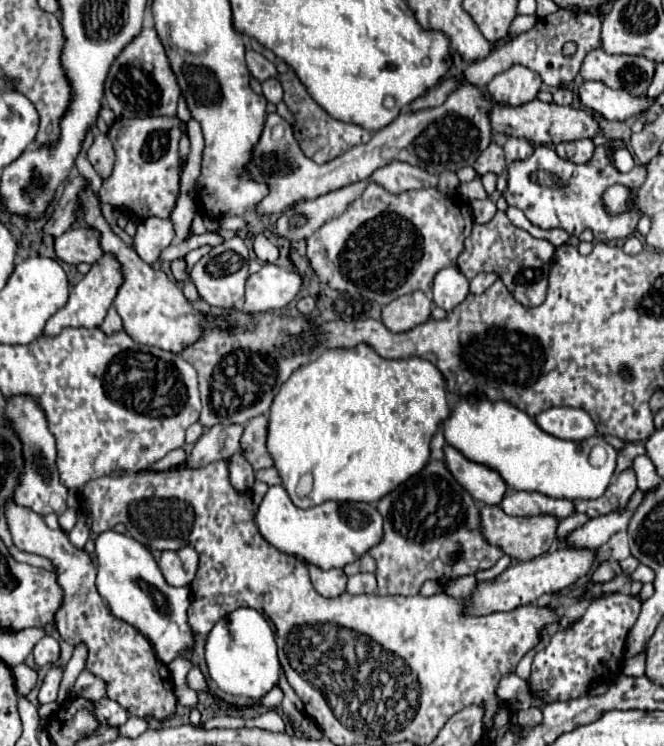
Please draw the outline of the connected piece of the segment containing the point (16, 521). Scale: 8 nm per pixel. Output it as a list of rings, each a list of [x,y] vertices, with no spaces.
[[[11,501],[5,503],[5,515],[17,549],[43,555],[51,559],[53,565],[57,567],[57,579],[59,585],[63,587],[63,605],[55,613],[55,625],[67,643],[77,645],[83,641],[87,645],[89,649],[87,669],[107,683],[107,697],[117,701],[131,715],[137,717],[153,717],[161,721],[167,715],[171,715],[177,703],[173,691],[173,679],[161,675],[151,641],[129,623],[111,615],[105,601],[95,589],[97,567],[91,561],[91,557],[85,551],[75,549],[69,543],[65,531],[49,529],[43,517],[31,511],[29,507]]]

